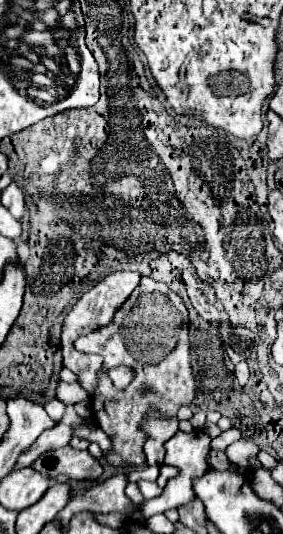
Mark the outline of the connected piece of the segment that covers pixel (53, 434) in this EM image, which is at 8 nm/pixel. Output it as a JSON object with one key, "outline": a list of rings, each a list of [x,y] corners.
{"outline":[[[69,407],[67,413],[65,413],[65,417],[55,427],[43,431],[37,437],[37,441],[29,449],[25,449],[21,453],[21,457],[17,461],[17,467],[29,467],[41,453],[51,451],[51,449],[67,447],[69,441],[71,441],[71,437],[73,437],[73,427],[75,425],[87,425],[87,421],[83,417],[79,417],[73,407]]]}

